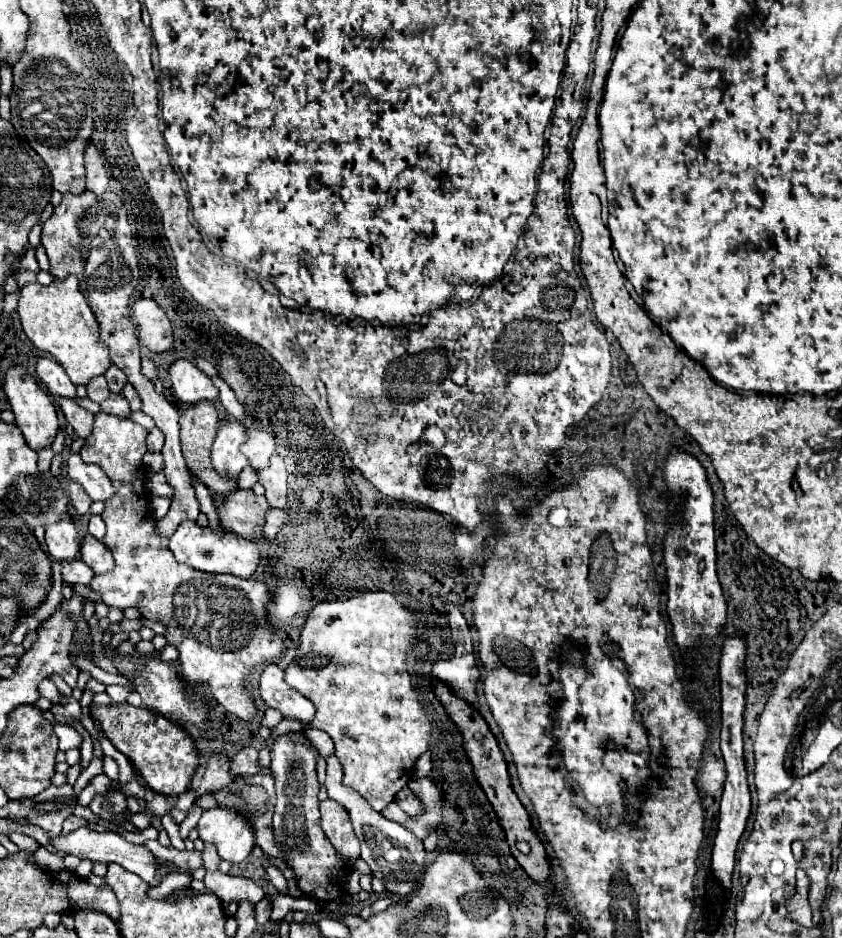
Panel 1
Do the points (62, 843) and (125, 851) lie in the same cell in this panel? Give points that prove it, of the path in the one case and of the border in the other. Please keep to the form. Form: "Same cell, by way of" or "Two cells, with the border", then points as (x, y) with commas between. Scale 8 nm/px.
Same cell, by way of (93, 844)

